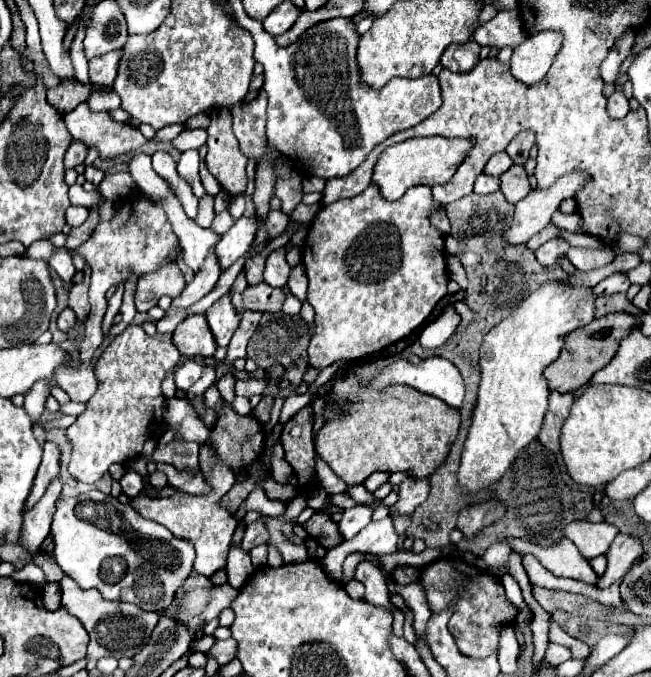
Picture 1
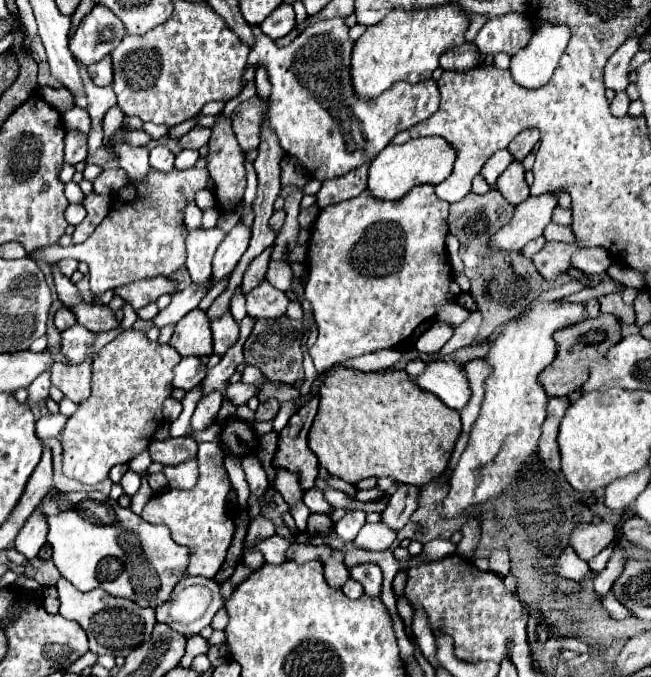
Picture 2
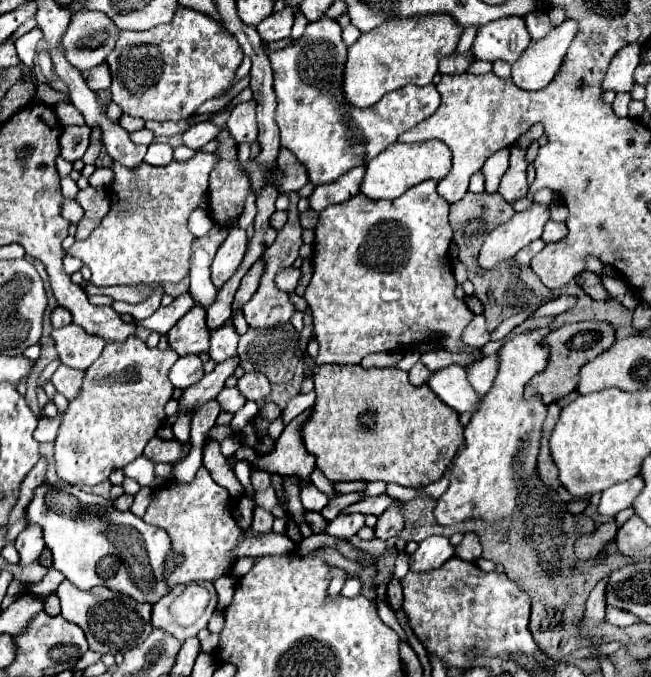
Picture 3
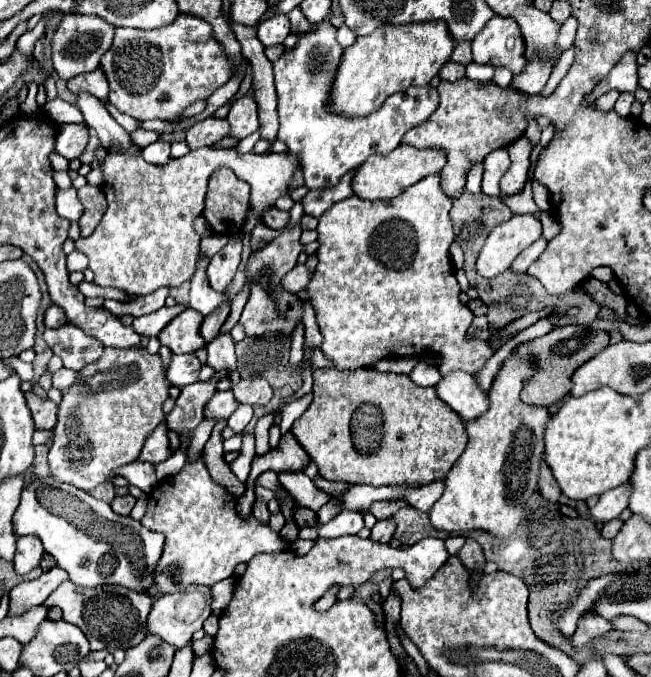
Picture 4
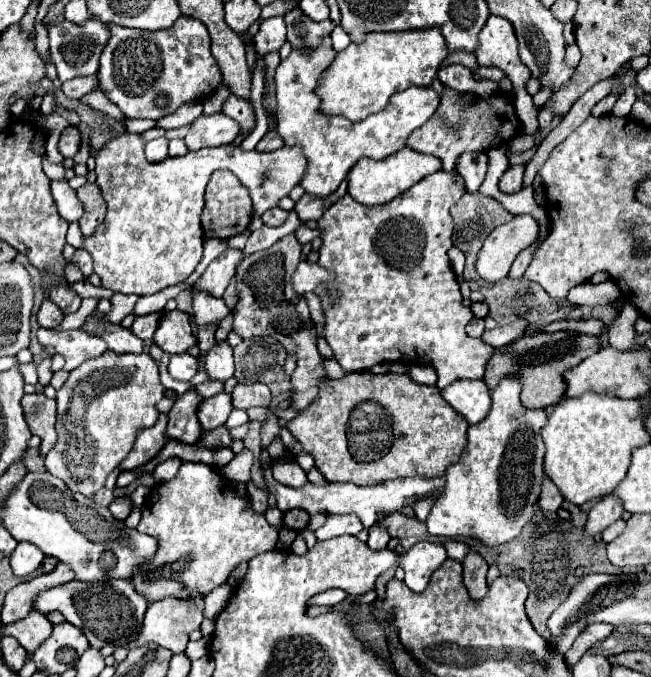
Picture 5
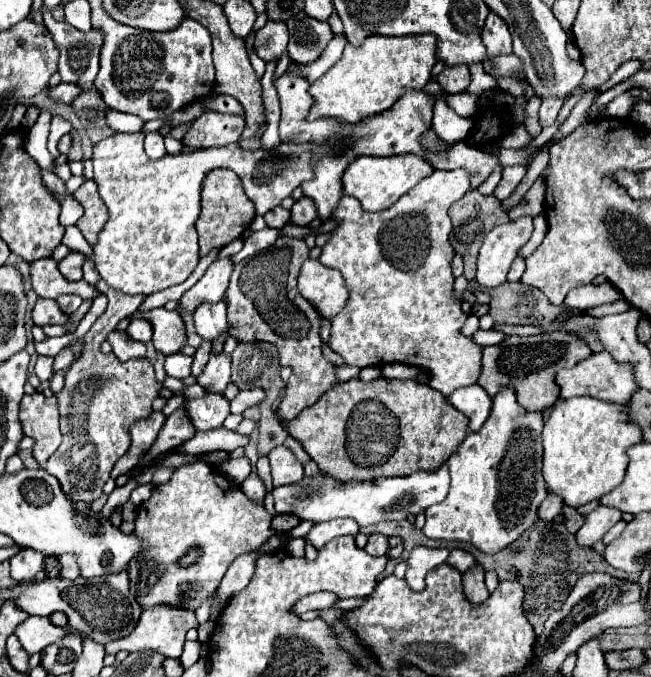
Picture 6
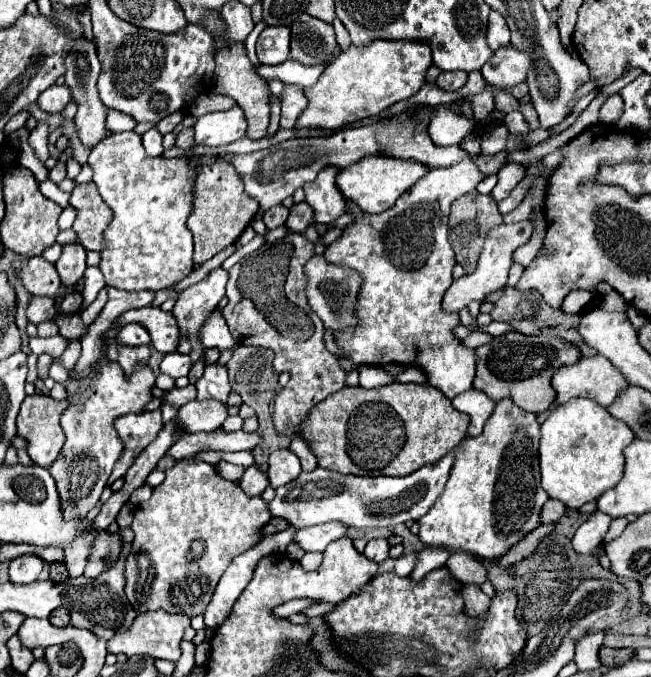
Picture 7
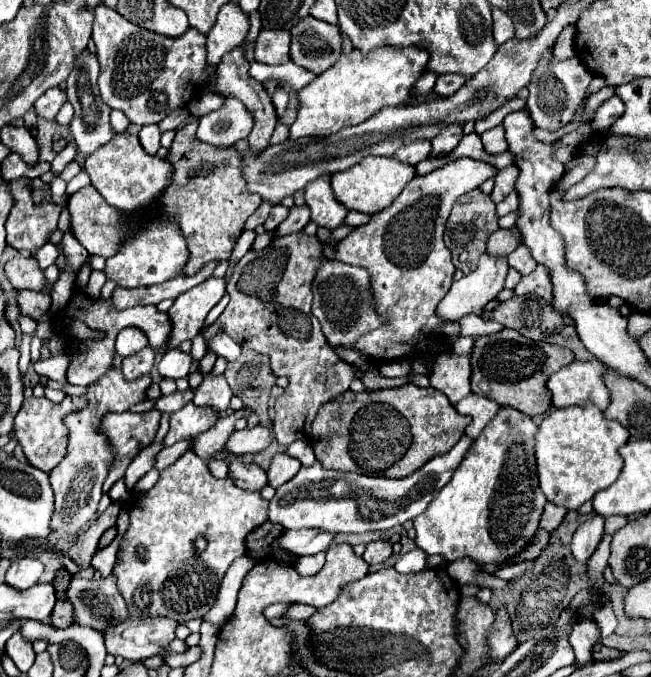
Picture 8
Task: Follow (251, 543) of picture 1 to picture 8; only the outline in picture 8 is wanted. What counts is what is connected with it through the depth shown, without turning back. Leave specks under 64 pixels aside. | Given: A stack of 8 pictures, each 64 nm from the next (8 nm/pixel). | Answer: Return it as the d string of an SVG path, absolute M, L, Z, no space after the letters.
M230 460L230 478L244 490L260 492L264 486L268 486L266 472L256 464L240 464L238 460Z

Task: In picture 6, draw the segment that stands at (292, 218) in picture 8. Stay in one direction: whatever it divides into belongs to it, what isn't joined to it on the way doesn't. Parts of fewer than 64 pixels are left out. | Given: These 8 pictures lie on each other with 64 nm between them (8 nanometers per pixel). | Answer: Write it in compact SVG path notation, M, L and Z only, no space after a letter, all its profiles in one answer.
M304 196L300 202L294 202L294 206L292 206L292 224L308 226L316 218L318 218L316 204L310 198Z

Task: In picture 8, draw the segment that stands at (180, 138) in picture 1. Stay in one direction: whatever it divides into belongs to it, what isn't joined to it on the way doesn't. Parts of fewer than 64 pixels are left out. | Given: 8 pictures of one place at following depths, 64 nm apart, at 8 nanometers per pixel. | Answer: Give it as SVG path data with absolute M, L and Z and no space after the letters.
M228 98L228 104L224 104L224 108L200 118L198 140L216 148L230 146L236 140L246 138L252 130L252 124L254 122L246 106L242 102L236 102L234 98Z

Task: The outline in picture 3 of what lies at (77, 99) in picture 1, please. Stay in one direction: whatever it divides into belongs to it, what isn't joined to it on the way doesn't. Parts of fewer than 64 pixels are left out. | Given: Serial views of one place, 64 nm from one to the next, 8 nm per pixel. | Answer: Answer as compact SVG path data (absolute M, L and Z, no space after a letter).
M38 84L36 100L42 102L42 104L48 104L48 106L54 106L54 104L58 104L58 102L68 102L68 94L58 92L58 90L50 88L48 84Z

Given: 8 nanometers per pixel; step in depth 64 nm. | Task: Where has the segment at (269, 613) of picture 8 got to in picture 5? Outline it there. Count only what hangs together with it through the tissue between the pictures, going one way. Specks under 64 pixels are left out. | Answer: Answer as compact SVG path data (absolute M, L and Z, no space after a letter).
M326 590L326 592L322 592L322 594L316 594L314 598L310 598L310 602L308 602L308 606L312 606L312 604L320 604L320 606L336 606L336 604L340 604L342 600L346 598L346 592L344 590Z

